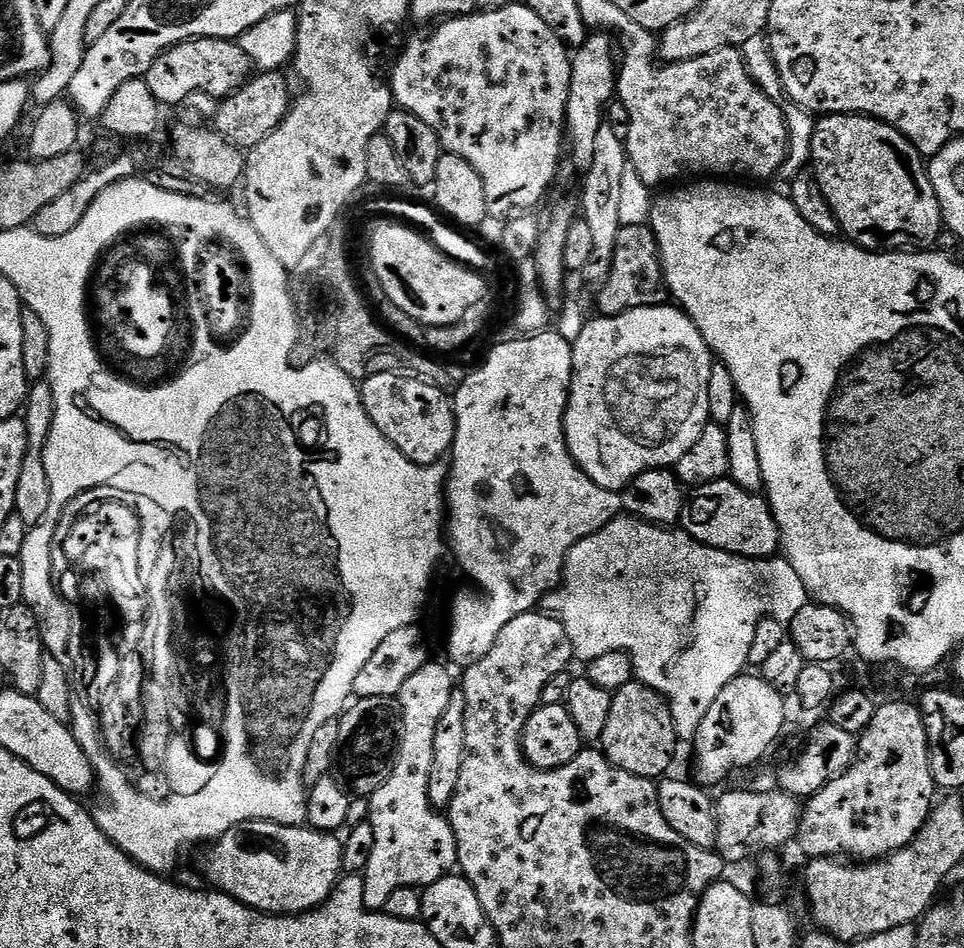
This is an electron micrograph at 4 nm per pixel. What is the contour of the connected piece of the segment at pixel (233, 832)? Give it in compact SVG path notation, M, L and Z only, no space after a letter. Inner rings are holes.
M247 820L222 834L216 840L211 841L203 850L204 852L204 876L213 884L213 889L219 890L223 895L232 897L238 904L245 904L254 912L266 912L273 918L300 918L305 912L315 912L320 905L327 904L329 898L334 895L337 884L342 879L342 850L344 849L341 837L331 832L320 832L317 828L297 826L295 824L275 824L269 820Z

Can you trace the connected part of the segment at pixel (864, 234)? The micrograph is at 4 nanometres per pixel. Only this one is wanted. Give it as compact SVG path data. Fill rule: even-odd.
M821 115L812 139L811 171L840 224L840 232L853 244L874 252L924 250L935 245L942 231L940 203L928 177L925 157L894 126L873 116Z

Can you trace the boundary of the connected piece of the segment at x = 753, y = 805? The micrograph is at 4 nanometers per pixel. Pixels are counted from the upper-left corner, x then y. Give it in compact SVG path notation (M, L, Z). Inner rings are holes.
M736 788L733 792L724 792L714 800L716 806L716 846L715 853L724 859L725 865L740 864L755 848L760 850L780 850L783 844L796 840L796 831L800 829L802 804L789 792L747 792Z

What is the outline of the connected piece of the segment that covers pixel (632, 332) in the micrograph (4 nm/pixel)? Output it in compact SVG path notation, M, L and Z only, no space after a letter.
M659 304L653 308L635 308L617 316L597 315L596 320L585 323L580 331L575 333L572 344L572 388L568 391L568 408L564 411L564 437L568 449L581 472L585 472L599 488L611 492L627 489L636 477L643 472L653 472L655 468L671 469L698 442L698 434L709 424L710 410L710 370L714 363L712 351L702 338L698 326L679 307L668 308Z

